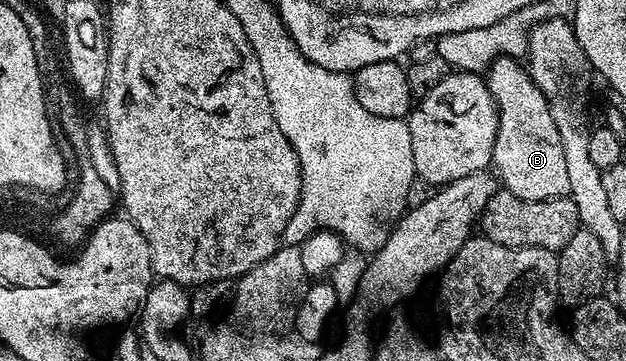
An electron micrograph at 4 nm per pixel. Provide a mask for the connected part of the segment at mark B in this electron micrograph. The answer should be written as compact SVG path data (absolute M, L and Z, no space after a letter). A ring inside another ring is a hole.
M502 56L488 69L486 79L490 94L500 110L500 125L492 151L492 164L499 183L523 200L552 200L556 196L568 196L570 181L566 175L566 154L562 154L562 138L558 134L558 126L554 126L554 118L548 112L546 98L532 81L527 67L519 59Z

